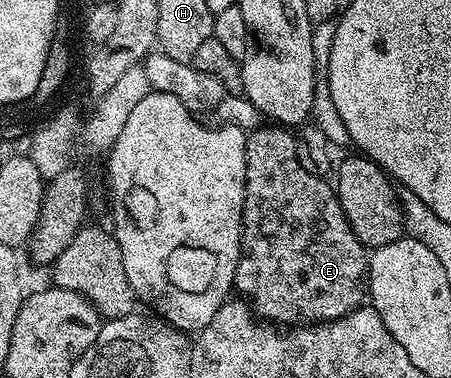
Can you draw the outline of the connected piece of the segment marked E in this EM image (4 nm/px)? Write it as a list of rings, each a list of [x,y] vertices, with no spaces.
[[[259,126],[244,138],[246,182],[235,291],[261,321],[273,326],[307,326],[337,320],[365,303],[366,249],[350,230],[335,187],[325,177],[302,170],[302,162],[296,157],[295,135],[284,126],[268,127],[272,128]]]

